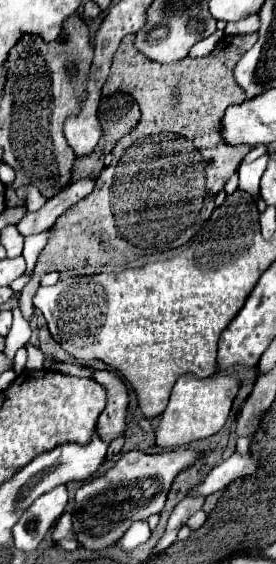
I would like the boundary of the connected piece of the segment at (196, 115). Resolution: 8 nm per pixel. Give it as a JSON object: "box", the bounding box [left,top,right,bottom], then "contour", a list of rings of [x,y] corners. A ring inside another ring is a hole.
{"box":[19,34,257,318],"contour":[[[131,34],[123,38],[113,56],[109,78],[103,84],[103,94],[131,94],[141,108],[141,120],[127,136],[123,136],[123,140],[115,144],[113,160],[107,168],[103,168],[103,172],[95,180],[95,190],[87,198],[71,206],[49,230],[49,240],[39,254],[31,280],[25,284],[19,296],[19,304],[25,318],[31,318],[31,314],[35,312],[31,300],[37,292],[41,276],[45,276],[47,272],[65,272],[83,266],[105,264],[123,266],[141,256],[179,248],[197,234],[197,230],[203,226],[203,222],[211,216],[215,208],[215,196],[223,190],[225,182],[237,172],[243,156],[249,152],[247,144],[231,146],[223,140],[221,118],[229,106],[241,104],[245,100],[243,90],[233,80],[233,66],[237,64],[239,56],[247,52],[251,44],[255,44],[255,40],[257,34],[223,36],[213,50],[215,54],[203,58],[187,56],[181,62],[159,64],[149,62],[139,54],[139,50],[133,46]]]}

